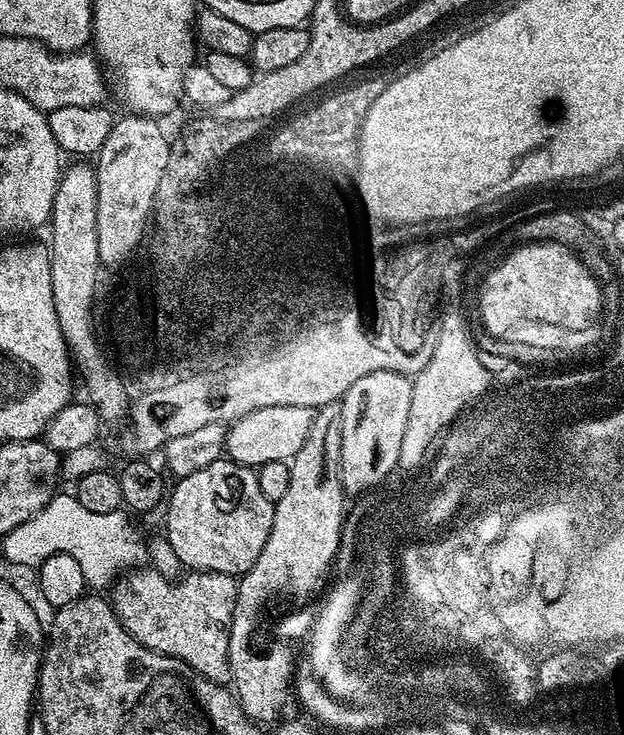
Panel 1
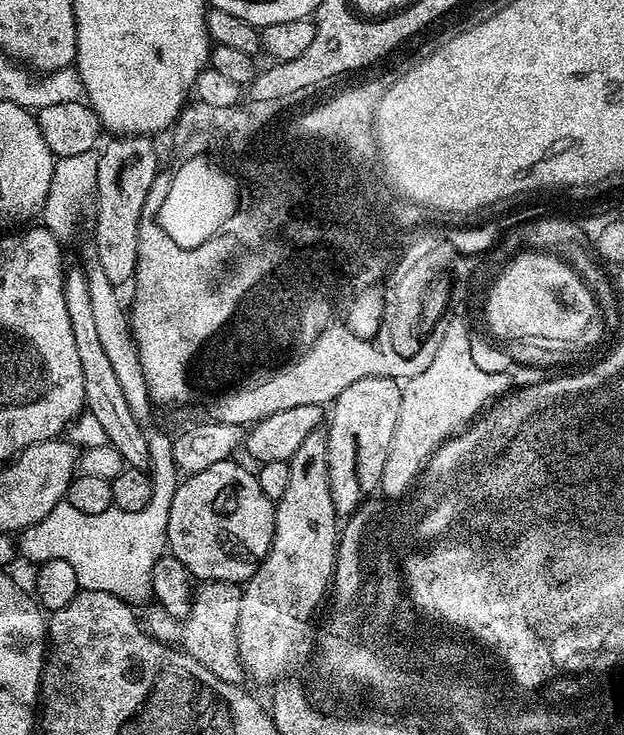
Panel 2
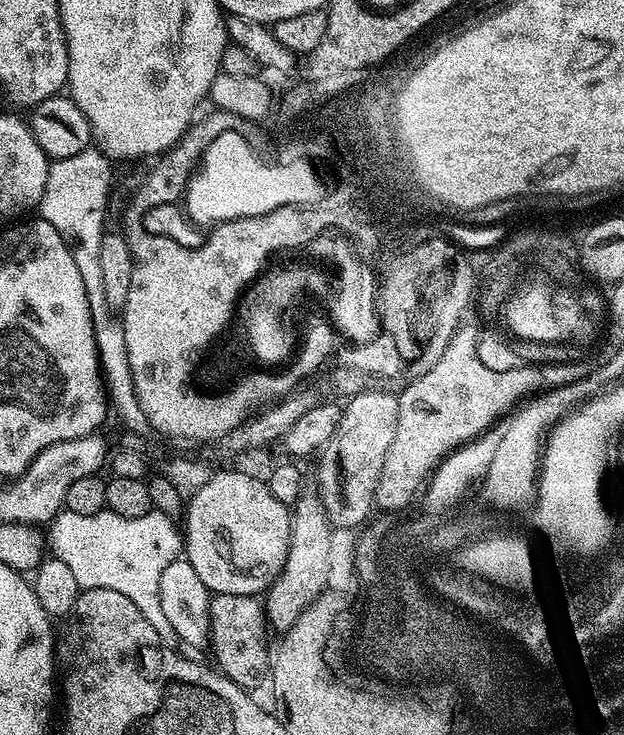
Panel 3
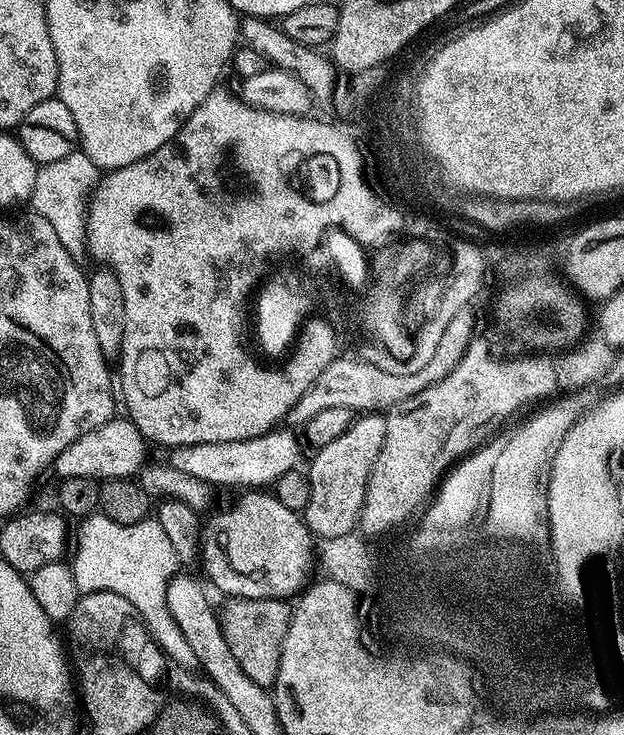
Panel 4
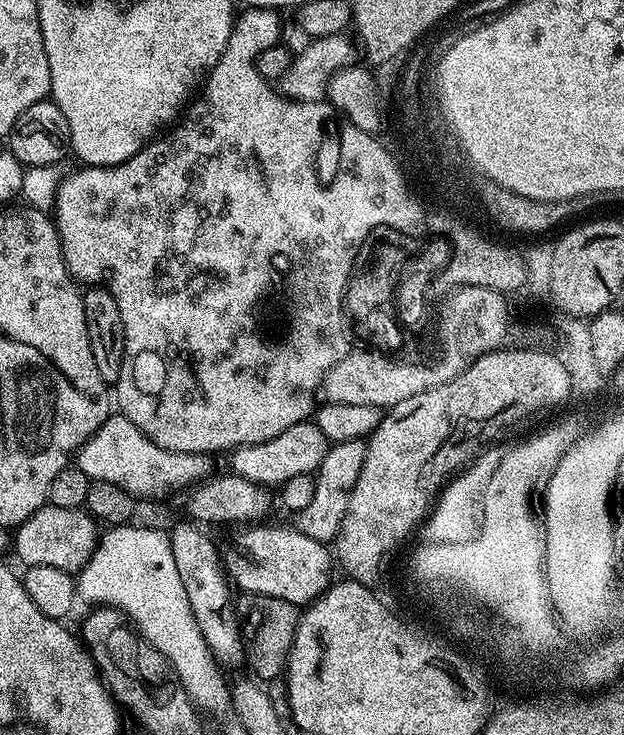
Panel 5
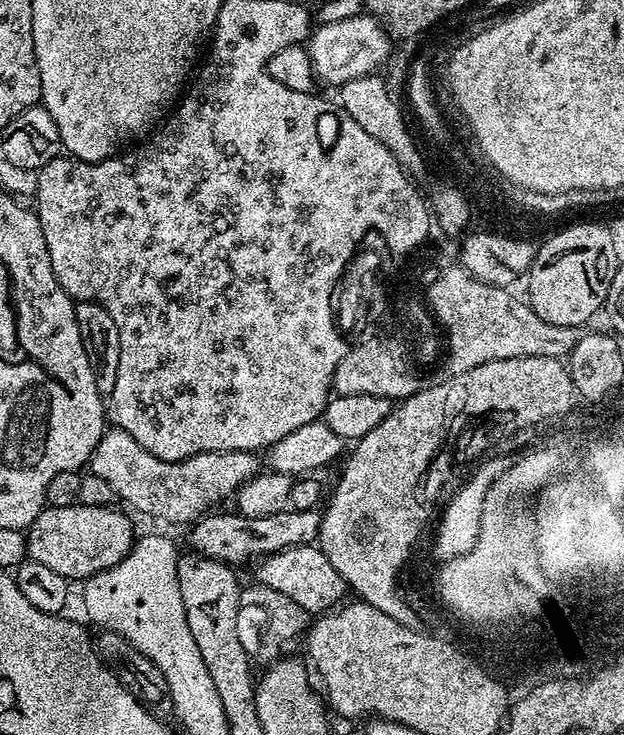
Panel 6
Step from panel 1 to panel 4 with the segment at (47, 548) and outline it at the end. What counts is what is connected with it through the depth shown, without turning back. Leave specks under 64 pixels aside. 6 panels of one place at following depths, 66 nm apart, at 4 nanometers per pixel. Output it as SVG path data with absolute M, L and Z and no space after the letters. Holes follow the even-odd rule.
M102 514L83 517L79 524L80 529L74 532L76 553L70 556L70 563L80 593L110 590L114 594L122 594L122 598L138 610L148 633L169 661L181 668L195 669L194 651L167 606L167 584L177 571L178 557L174 546L170 546L170 538L166 538L166 530L162 530L154 518L123 524Z

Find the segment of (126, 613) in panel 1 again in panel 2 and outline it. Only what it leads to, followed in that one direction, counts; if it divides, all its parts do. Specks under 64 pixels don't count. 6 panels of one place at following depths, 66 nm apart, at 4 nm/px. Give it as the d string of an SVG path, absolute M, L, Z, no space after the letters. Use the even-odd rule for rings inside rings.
M209 580L195 589L186 616L176 619L166 609L152 606L148 620L146 616L146 627L157 640L175 642L183 651L190 653L195 660L202 662L202 666L206 666L206 670L210 670L210 674L218 674L218 678L223 680L240 682L246 676L238 650L238 614L241 611L241 585Z

